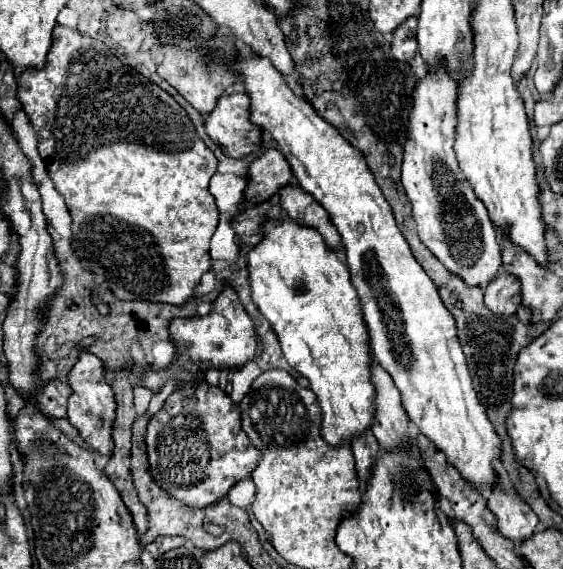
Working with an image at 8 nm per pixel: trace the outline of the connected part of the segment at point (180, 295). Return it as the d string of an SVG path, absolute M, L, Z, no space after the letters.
M55 26L53 44L47 54L47 62L41 70L29 70L29 74L21 74L17 98L27 114L29 122L37 132L37 150L43 158L49 178L55 184L55 190L65 198L65 204L71 214L71 232L73 232L73 254L79 260L89 260L89 270L93 274L103 276L111 284L111 292L119 300L149 300L149 302L167 302L167 304L183 304L193 296L193 288L199 284L201 276L209 270L209 240L219 222L219 210L215 206L215 198L211 196L207 184L211 176L217 172L217 158L205 146L205 142L197 136L193 122L185 114L185 110L177 104L177 100L161 90L155 82L147 80L143 74L123 64L107 46L91 36L79 34L73 28Z

